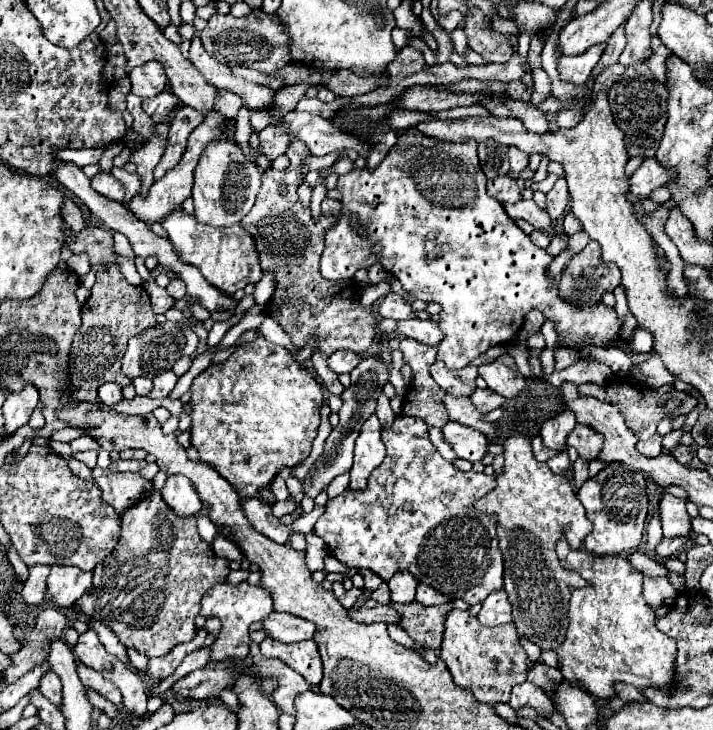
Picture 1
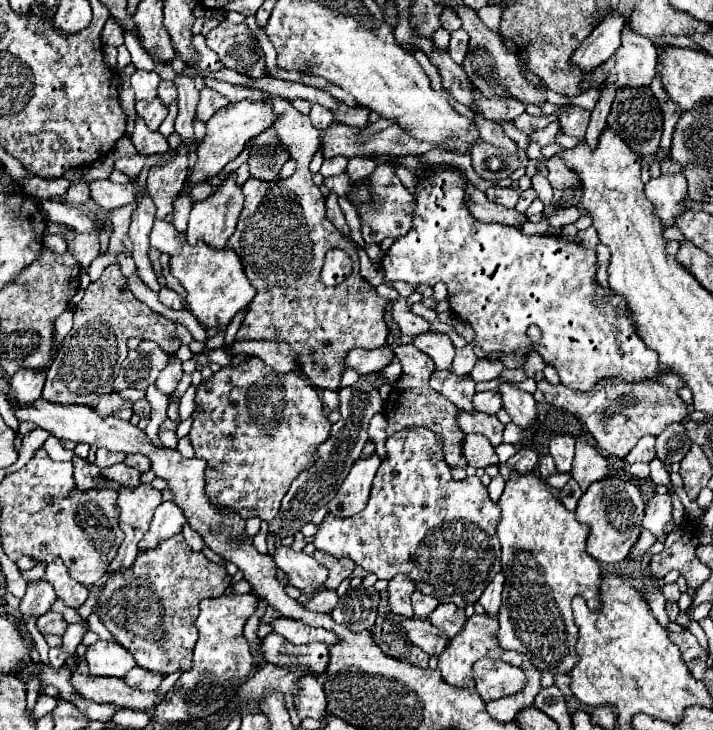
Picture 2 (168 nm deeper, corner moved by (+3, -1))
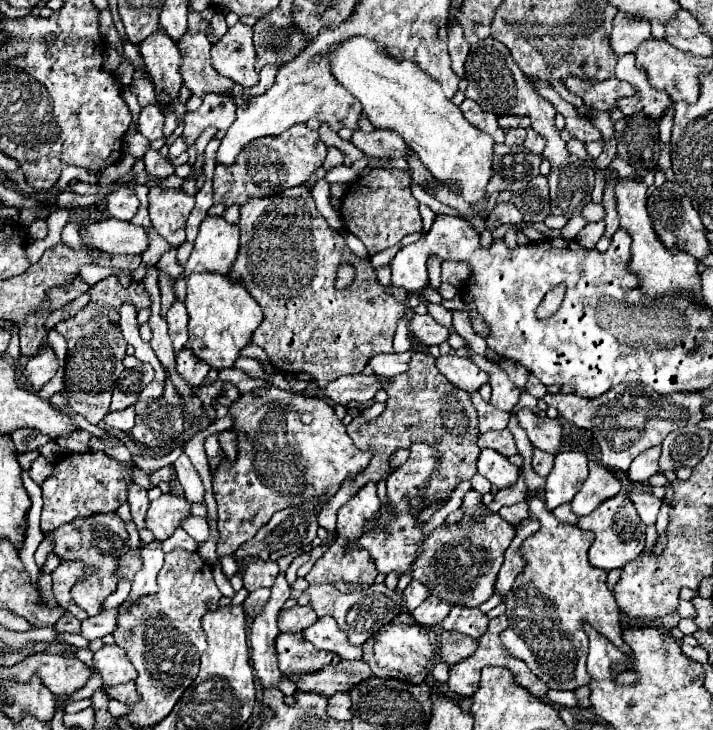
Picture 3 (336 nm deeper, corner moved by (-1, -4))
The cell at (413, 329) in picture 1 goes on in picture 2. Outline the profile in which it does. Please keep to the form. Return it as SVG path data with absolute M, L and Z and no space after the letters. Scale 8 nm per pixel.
M424 331L420 337L414 337L414 347L424 351L434 363L436 369L450 369L454 359L454 345L446 333L436 331Z

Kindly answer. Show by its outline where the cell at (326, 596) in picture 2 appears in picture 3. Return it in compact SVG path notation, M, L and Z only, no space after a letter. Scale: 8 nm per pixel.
M294 606L290 610L282 610L278 616L278 630L280 632L302 632L310 628L318 620L316 612L310 606Z

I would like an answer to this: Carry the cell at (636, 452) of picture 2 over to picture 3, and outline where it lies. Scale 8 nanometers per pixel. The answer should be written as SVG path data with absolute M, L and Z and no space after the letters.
M654 446L644 454L640 454L630 466L630 472L628 472L630 480L646 482L652 474L658 472L658 460L660 460L660 446Z

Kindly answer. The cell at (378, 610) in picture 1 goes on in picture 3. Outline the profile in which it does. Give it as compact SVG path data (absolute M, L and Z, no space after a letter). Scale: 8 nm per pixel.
M442 632L442 654L440 658L446 660L450 666L458 664L458 660L464 660L476 652L476 640L470 636L464 636L460 632Z

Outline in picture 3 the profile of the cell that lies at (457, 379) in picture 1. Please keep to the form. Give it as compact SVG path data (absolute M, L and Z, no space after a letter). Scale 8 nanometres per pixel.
M476 392L470 394L470 396L472 396L474 408L478 410L478 420L480 420L478 428L480 428L482 434L488 432L488 430L504 430L504 428L506 428L508 418L510 418L508 412L502 412L502 410L498 410L498 408L492 408L492 404L486 404L486 402L482 400L482 396L476 394Z

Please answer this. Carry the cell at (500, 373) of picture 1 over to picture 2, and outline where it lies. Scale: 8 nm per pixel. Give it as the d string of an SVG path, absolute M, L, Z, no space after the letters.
M502 381L498 385L498 393L502 393L504 409L512 417L518 427L530 427L536 421L536 401L530 393L514 387L512 383Z

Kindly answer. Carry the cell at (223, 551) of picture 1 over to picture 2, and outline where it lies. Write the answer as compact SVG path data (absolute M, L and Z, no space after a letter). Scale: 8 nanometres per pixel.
M188 523L182 527L182 535L184 535L186 543L188 543L194 551L202 551L202 549L206 547L206 545L204 545L204 539L200 537L200 533L194 533L194 531L190 529L190 525L188 525Z

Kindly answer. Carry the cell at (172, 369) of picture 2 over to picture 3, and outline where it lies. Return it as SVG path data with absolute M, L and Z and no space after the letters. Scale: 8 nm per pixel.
M184 348L178 352L176 356L176 364L178 364L178 374L188 380L188 384L194 384L194 386L200 386L200 382L206 378L206 374L210 372L210 366L196 358L190 348Z

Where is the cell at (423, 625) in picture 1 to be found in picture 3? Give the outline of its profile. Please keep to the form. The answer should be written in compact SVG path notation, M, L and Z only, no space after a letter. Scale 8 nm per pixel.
M452 606L450 614L444 618L442 628L444 630L458 630L462 634L468 634L472 638L480 638L488 628L488 618L478 608L458 608Z

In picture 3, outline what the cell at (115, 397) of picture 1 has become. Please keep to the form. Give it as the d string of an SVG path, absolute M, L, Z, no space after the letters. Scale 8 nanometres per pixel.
M126 408L122 412L112 412L104 418L104 422L112 428L118 428L122 432L130 432L134 428L134 408Z

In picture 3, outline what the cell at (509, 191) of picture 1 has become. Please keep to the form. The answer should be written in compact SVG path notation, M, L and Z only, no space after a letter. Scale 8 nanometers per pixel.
M512 202L510 204L498 204L494 208L494 212L486 218L486 228L488 230L494 230L494 228L498 228L502 224L516 226L520 222L522 222L522 216L520 216L520 212L516 212L516 208L514 208Z

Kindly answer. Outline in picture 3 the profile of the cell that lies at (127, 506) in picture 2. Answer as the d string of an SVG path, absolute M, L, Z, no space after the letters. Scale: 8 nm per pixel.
M162 494L158 500L150 502L146 528L154 532L156 540L166 540L180 528L180 522L190 516L190 502L176 498L172 494Z

